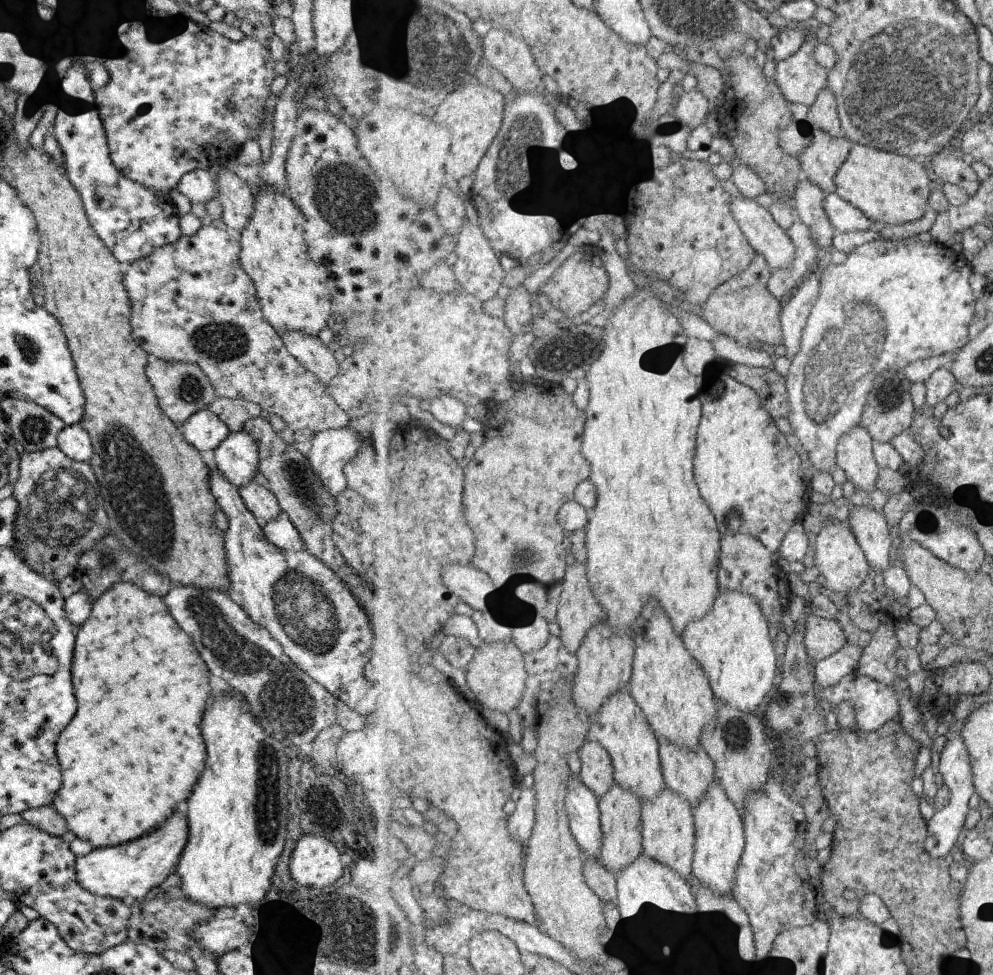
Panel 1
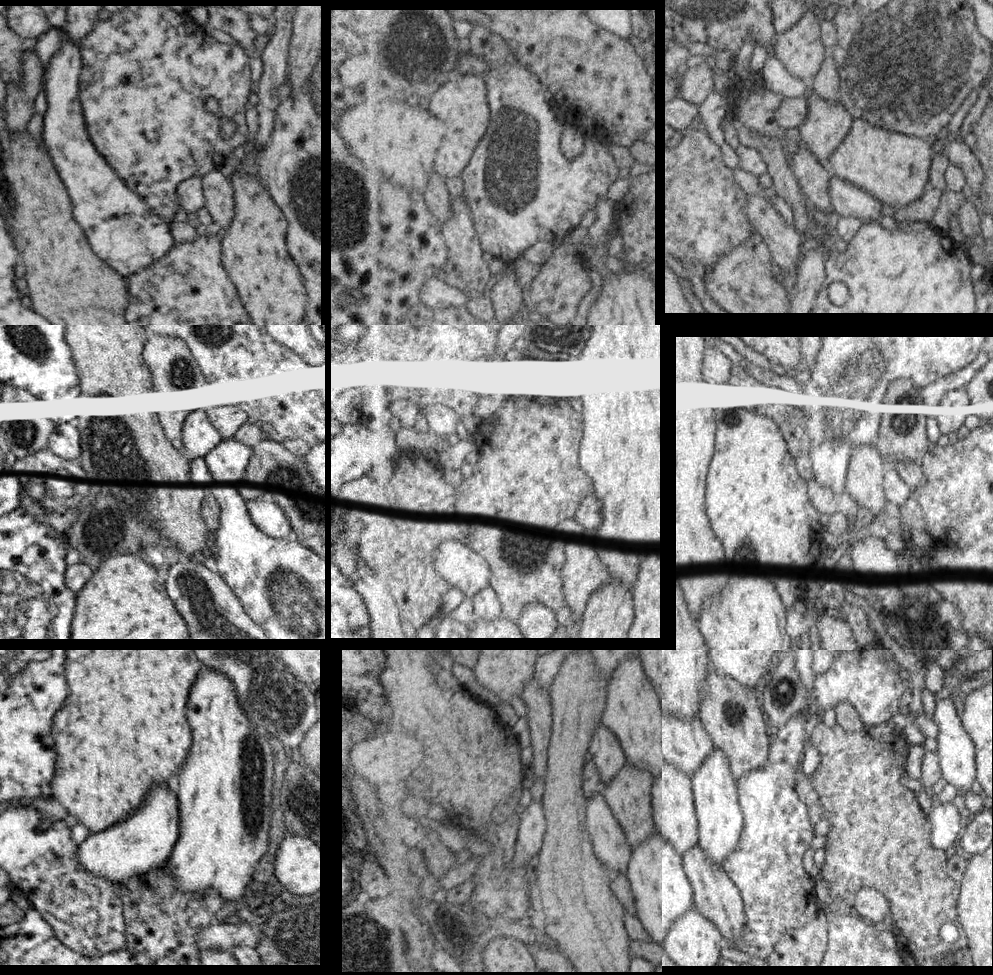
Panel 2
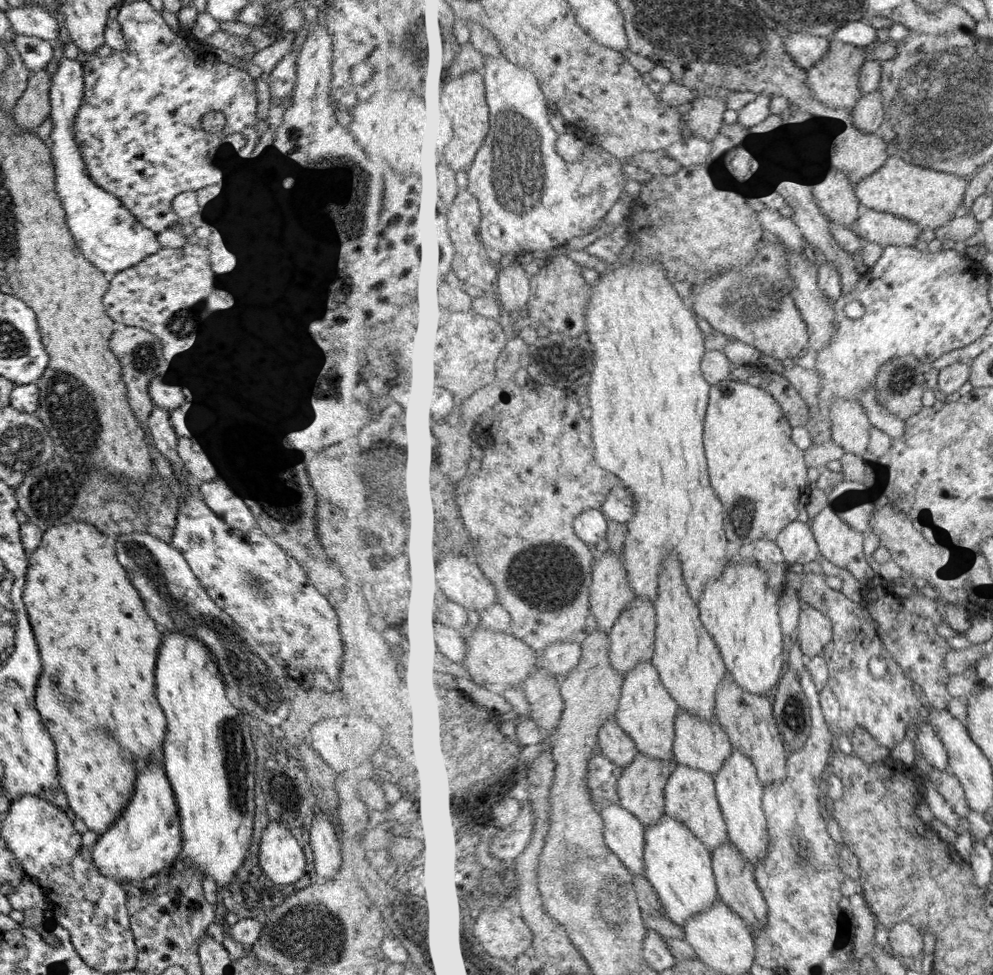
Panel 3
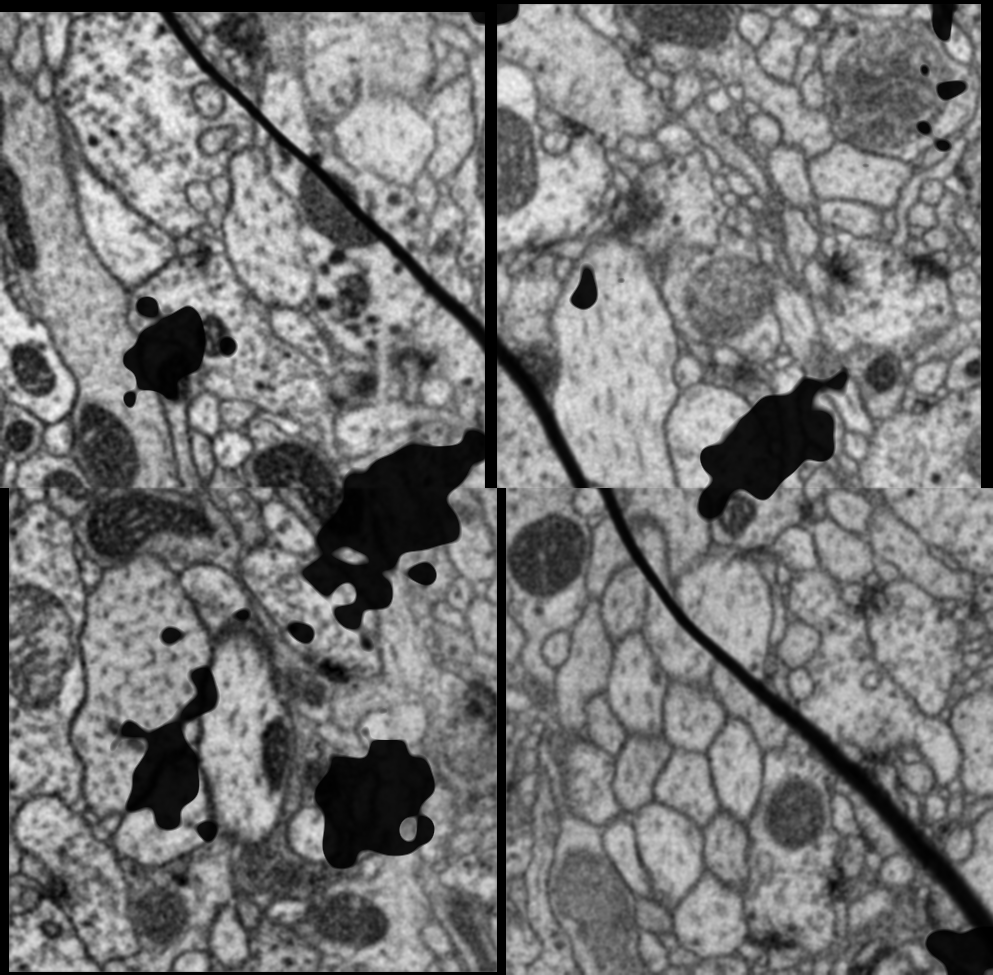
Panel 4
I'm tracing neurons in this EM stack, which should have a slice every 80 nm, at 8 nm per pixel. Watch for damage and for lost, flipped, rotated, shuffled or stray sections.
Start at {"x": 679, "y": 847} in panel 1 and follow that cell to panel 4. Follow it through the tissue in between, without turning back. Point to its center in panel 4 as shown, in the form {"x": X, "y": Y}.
{"x": 686, "y": 785}

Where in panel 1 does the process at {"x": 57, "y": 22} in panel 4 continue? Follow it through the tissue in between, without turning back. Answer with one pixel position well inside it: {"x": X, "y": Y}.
{"x": 131, "y": 221}

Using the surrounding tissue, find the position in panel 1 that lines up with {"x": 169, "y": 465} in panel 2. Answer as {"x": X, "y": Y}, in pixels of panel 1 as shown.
{"x": 176, "y": 458}

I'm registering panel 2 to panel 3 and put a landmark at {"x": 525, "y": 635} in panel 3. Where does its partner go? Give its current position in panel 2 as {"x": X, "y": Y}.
{"x": 507, "y": 612}

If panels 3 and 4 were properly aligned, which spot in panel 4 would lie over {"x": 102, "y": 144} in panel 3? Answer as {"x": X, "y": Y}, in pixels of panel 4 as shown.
{"x": 107, "y": 115}

